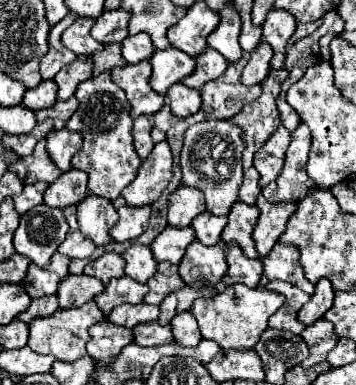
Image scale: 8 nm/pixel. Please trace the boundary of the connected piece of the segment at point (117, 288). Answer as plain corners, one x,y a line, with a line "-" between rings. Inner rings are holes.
123,276
123,278
111,280
105,286
105,290
95,300
97,300
97,306
101,308
101,312
105,316
109,316
109,312
115,306
121,306
125,302
129,302
129,304
141,304
147,292
149,292
147,284
139,284
139,282

